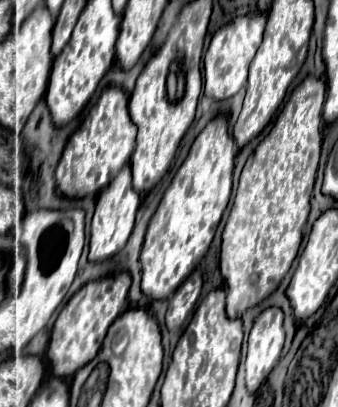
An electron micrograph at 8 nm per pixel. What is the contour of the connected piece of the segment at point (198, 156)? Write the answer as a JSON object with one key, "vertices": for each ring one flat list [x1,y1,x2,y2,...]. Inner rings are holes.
{"vertices":[[222,114,212,118,192,142,186,160,164,192,146,230,140,252,142,292,146,296,168,298,206,254,230,200,236,154,238,146,228,134,228,120]]}

